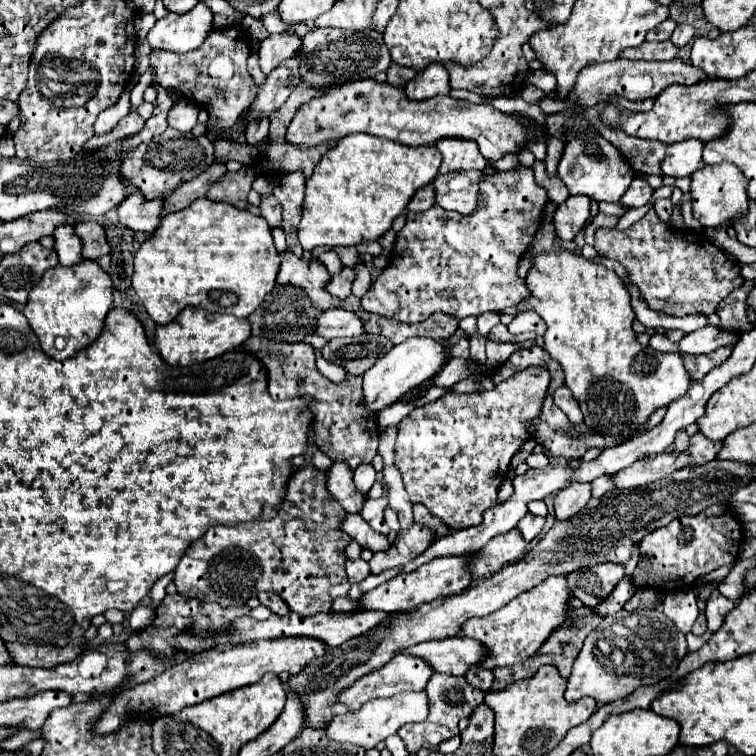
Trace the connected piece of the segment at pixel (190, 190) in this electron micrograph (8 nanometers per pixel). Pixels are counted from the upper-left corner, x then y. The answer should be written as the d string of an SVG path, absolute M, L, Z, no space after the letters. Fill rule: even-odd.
M214 162L206 172L202 172L202 176L182 184L170 196L164 198L162 216L168 212L178 212L178 210L190 206L190 202L194 202L196 198L202 198L208 192L208 188L214 184L214 180L218 180L218 176L224 176L224 174L226 174L226 166L222 162Z

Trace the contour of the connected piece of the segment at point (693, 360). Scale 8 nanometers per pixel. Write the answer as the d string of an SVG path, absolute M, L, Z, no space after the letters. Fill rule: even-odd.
M710 352L710 354L700 354L700 356L682 356L684 358L684 366L686 370L690 372L692 380L700 380L702 376L706 376L712 368L720 366L726 356L718 356L716 352Z

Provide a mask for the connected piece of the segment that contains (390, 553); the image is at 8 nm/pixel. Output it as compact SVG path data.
M412 524L410 530L400 530L396 542L386 552L378 552L372 556L372 560L368 562L370 572L378 574L388 568L400 568L408 564L418 554L422 554L432 540L434 534L430 532L430 528L422 528L420 524Z

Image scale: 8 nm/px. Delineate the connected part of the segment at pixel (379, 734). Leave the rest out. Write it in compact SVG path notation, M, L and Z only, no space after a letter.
M402 692L398 696L392 696L390 700L370 700L366 706L362 706L358 712L348 712L344 716L334 716L330 726L324 730L326 738L332 742L348 742L352 746L362 746L366 750L374 748L378 742L386 740L388 736L396 734L398 728L406 722L422 722L428 716L428 700L426 692Z

